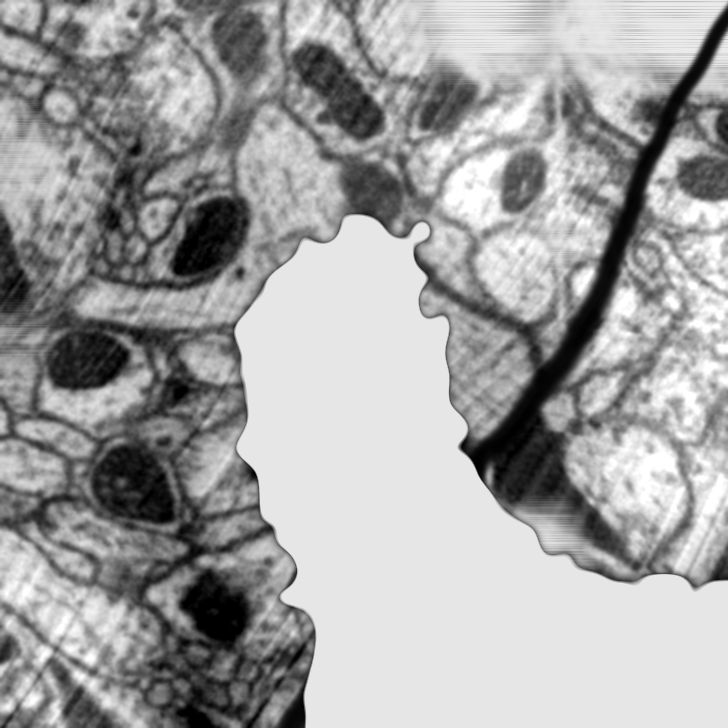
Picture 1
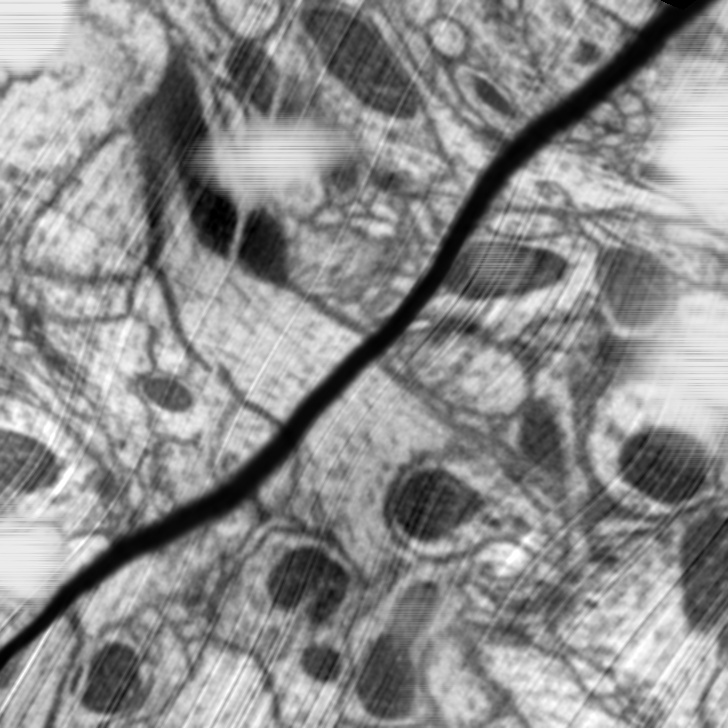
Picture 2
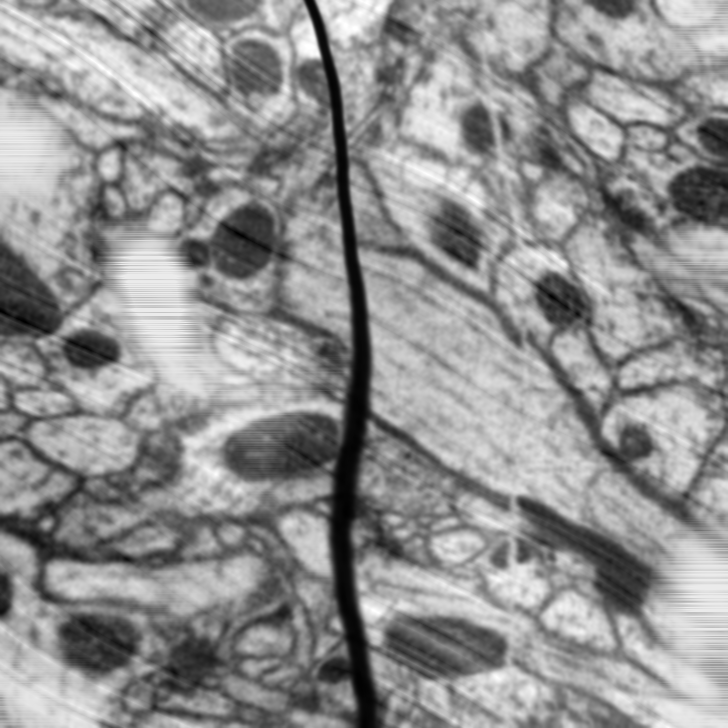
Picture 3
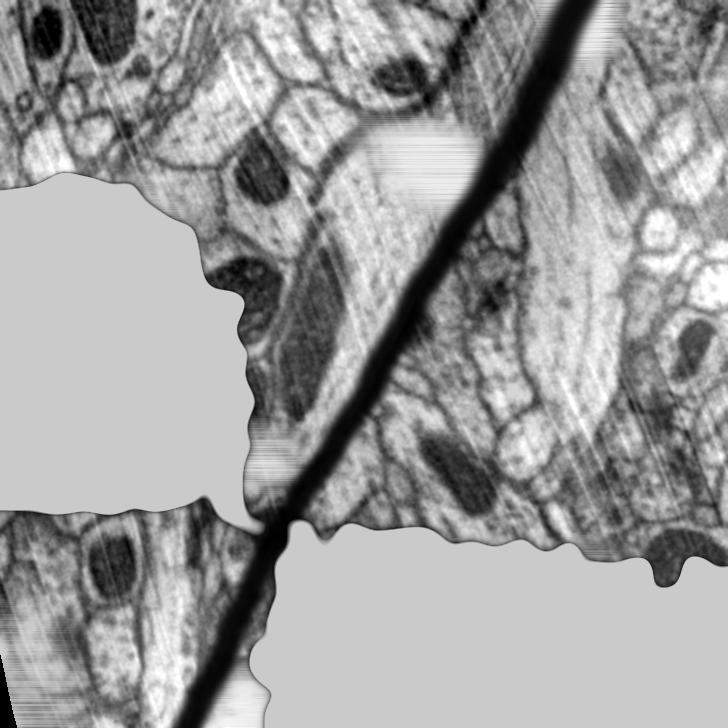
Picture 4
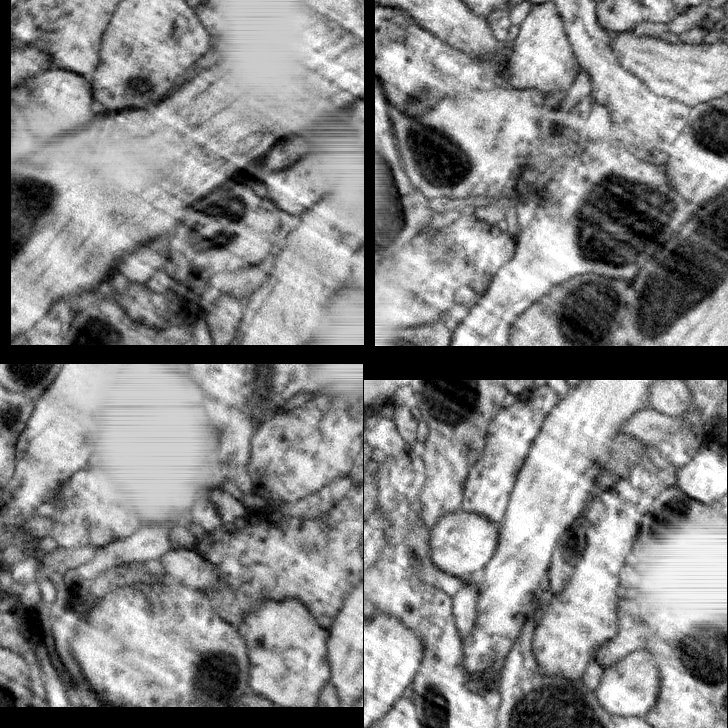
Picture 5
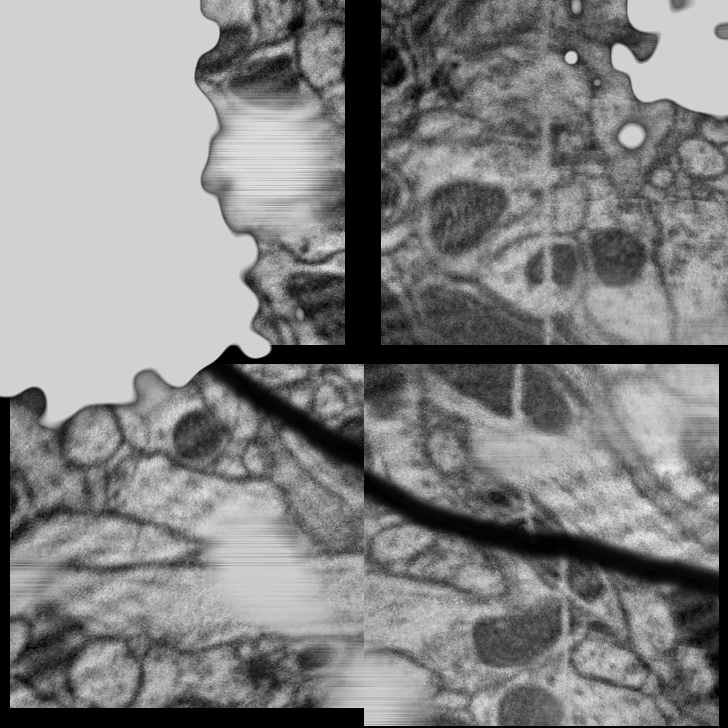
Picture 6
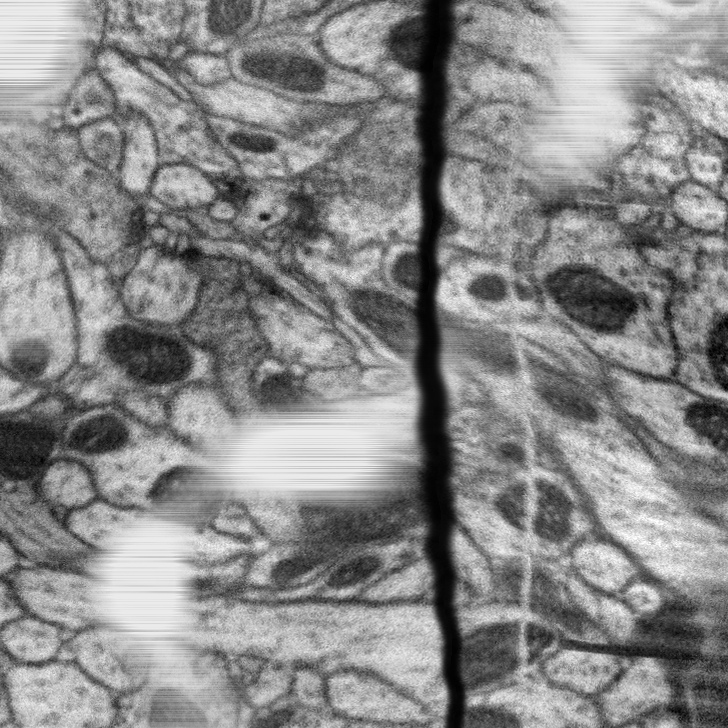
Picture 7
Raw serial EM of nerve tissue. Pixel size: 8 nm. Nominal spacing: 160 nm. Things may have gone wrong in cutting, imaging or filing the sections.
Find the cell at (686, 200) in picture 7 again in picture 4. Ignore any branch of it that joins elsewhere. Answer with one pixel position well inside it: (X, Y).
(93, 134)

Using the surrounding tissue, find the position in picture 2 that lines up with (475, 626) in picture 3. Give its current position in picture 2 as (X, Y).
(321, 47)

